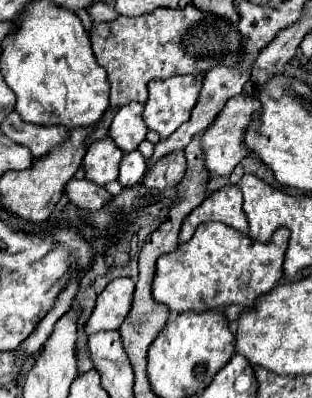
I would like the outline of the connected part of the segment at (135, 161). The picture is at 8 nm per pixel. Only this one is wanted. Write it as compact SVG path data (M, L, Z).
M139 151L125 153L123 159L121 159L121 165L119 165L117 181L123 187L137 185L141 181L141 177L145 175L145 171L147 171L147 163L145 163L145 159L143 159L143 155Z

